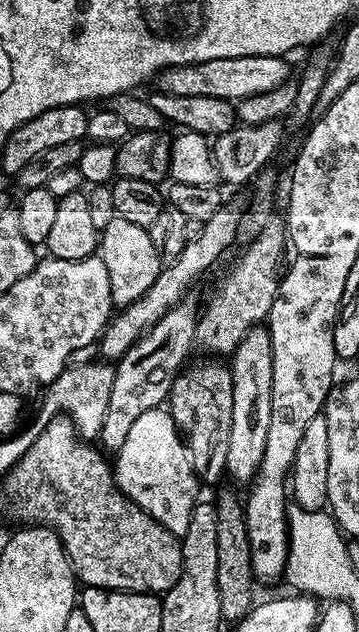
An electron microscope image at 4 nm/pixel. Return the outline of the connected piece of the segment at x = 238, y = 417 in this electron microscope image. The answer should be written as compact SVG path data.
M266 324L255 325L237 343L229 357L229 368L233 379L233 424L229 430L226 476L232 477L236 486L247 487L259 470L273 416L273 343Z

